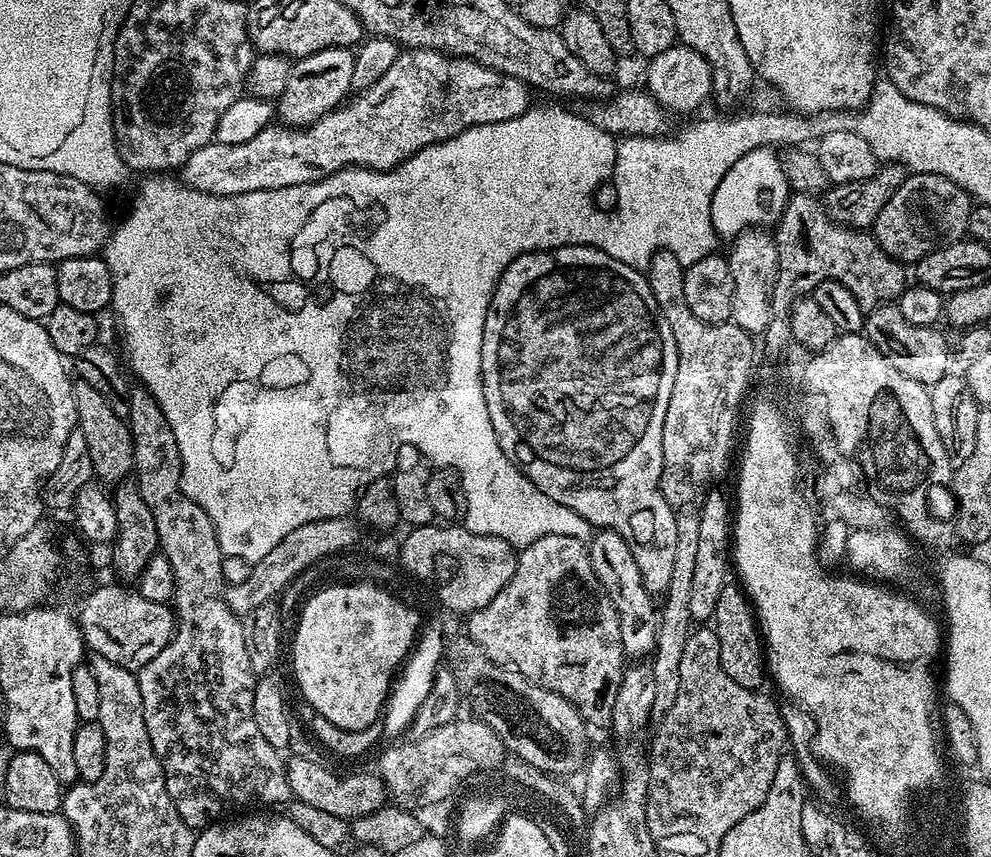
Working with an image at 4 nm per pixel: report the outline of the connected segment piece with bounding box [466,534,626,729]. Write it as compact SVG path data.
M550 534L519 549L510 582L506 582L506 586L486 602L486 606L471 613L467 620L466 635L482 646L485 654L496 664L513 668L531 683L569 700L593 729L607 729L611 725L614 698L618 698L618 686L624 677L626 655L618 616L606 590L595 576L589 545L585 541L566 538L566 534Z

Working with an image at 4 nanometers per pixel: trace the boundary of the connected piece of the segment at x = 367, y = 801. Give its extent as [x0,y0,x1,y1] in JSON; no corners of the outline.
[286,755,390,822]

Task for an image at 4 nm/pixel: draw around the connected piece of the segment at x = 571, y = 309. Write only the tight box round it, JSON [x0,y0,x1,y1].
[480,244,678,594]

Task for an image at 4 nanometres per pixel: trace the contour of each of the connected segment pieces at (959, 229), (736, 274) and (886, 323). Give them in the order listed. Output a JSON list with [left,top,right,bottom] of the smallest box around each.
[[874,172,972,262],[726,230,778,334],[864,303,949,386]]

